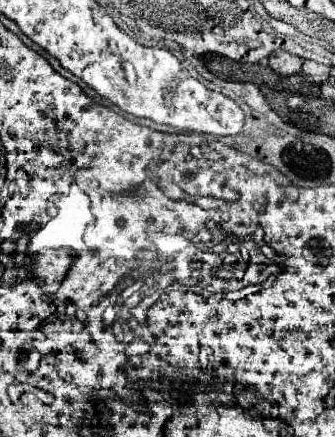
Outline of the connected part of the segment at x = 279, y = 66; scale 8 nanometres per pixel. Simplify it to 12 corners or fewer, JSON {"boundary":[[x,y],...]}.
{"boundary":[[274,52],[270,68],[280,76],[300,72],[302,58]]}

